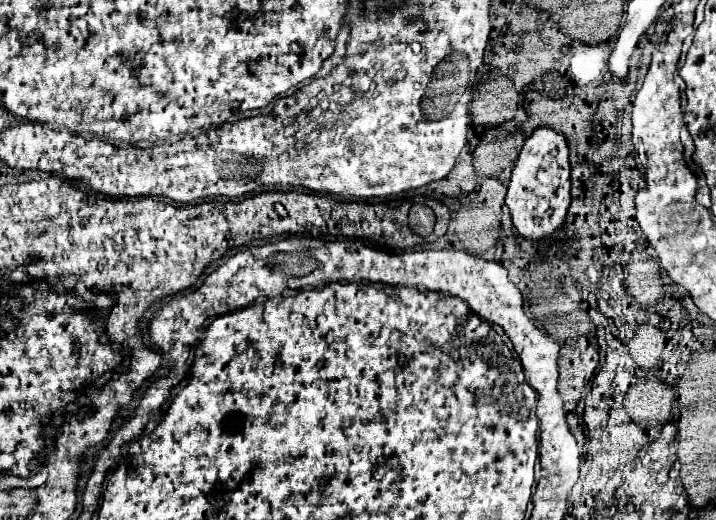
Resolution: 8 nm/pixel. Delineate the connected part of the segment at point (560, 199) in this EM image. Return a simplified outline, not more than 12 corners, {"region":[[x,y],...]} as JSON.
{"region":[[539,127],[505,205],[523,239],[561,231],[571,205],[563,133]]}

